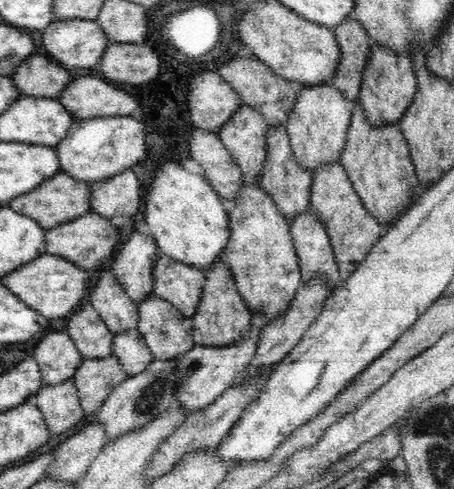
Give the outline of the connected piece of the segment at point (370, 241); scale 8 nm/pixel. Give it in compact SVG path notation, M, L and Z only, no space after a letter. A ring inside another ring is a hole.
M332 161L323 164L321 167L316 167L311 175L310 205L312 211L326 227L338 263L339 277L343 281L359 267L361 262L364 262L370 249L382 236L382 226L378 223L378 219L364 207L360 196L357 196L342 163Z

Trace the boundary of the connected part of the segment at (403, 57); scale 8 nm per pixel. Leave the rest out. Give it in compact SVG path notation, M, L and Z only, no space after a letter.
M369 36L370 56L360 86L359 102L364 115L373 126L399 124L412 100L416 99L418 80L412 60L406 54L397 54L392 49L379 45Z

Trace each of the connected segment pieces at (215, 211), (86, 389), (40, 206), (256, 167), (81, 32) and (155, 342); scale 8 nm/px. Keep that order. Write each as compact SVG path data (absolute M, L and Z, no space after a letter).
M165 161L154 168L153 180L145 192L144 218L160 252L202 271L223 256L230 238L229 216L220 203L220 196L204 176L186 171L180 162Z
M114 354L97 359L83 357L72 379L86 421L93 418L112 390L128 376Z
M60 171L50 178L44 179L38 188L22 196L12 198L6 206L24 216L35 220L42 228L49 229L56 225L70 222L80 216L92 213L90 209L90 181L76 180L64 171Z
M243 101L231 118L220 128L217 136L239 164L244 182L262 187L261 174L267 160L268 123Z
M61 19L60 21L52 21L42 31L42 48L46 48L46 54L50 59L54 60L64 67L64 69L73 68L97 68L100 59L106 52L105 48L110 44L110 40L100 28L95 20L84 19Z
M150 295L138 301L137 307L139 312L137 329L156 358L166 360L180 357L194 348L192 318L182 314L173 304L166 299Z

